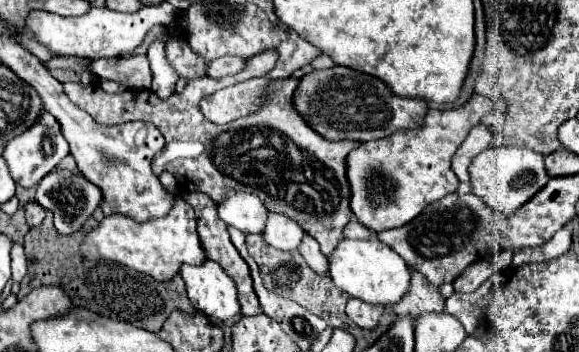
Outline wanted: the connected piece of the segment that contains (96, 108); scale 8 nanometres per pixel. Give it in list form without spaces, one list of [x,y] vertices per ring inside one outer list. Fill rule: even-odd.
[[[275,51],[261,53],[259,57],[247,59],[247,69],[243,73],[223,77],[223,79],[211,79],[203,77],[199,81],[189,81],[185,91],[181,95],[171,95],[167,101],[157,99],[153,91],[125,91],[117,95],[109,95],[97,85],[83,87],[79,83],[65,83],[63,89],[67,97],[83,111],[87,111],[97,123],[101,125],[115,125],[115,123],[127,123],[127,121],[149,121],[153,123],[161,135],[165,137],[165,147],[157,153],[153,159],[153,173],[159,175],[163,171],[169,171],[177,177],[181,191],[201,191],[209,195],[215,203],[221,203],[227,197],[229,189],[255,193],[269,211],[281,213],[293,221],[297,221],[317,243],[321,245],[321,251],[329,257],[339,241],[343,239],[343,227],[351,221],[355,221],[355,215],[349,207],[351,191],[347,181],[347,155],[357,149],[359,141],[329,141],[315,133],[307,121],[295,111],[293,107],[293,95],[299,85],[299,79],[289,77],[289,81],[273,81],[271,83],[271,97],[269,103],[261,109],[261,113],[253,113],[249,117],[243,117],[239,121],[231,121],[227,125],[215,125],[211,121],[205,121],[199,117],[199,101],[203,95],[209,95],[209,91],[219,91],[223,87],[235,85],[239,81],[247,81],[251,77],[265,75],[275,61]]]

